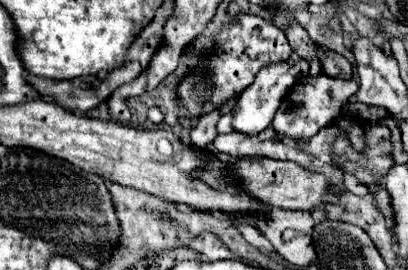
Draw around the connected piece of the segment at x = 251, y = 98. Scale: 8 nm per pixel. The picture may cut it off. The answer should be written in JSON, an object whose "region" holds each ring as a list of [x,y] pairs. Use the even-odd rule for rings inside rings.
{"region":[[[297,54],[291,56],[291,60],[287,60],[287,64],[271,64],[271,68],[263,68],[263,72],[259,72],[259,76],[255,76],[255,82],[251,84],[251,88],[247,88],[247,92],[243,92],[233,108],[233,130],[245,134],[245,136],[257,136],[259,132],[263,132],[279,104],[283,98],[283,92],[287,92],[287,88],[293,86],[293,82],[305,78],[309,74],[309,64],[305,60],[301,60]]]}

